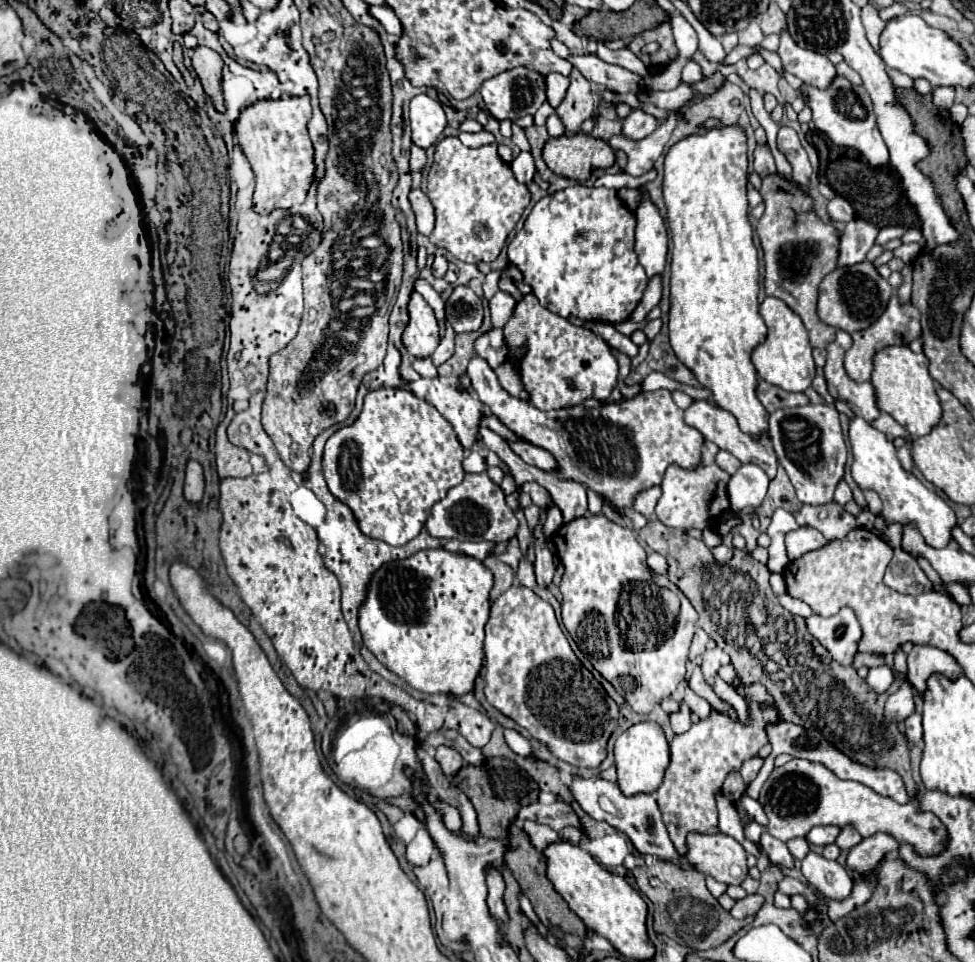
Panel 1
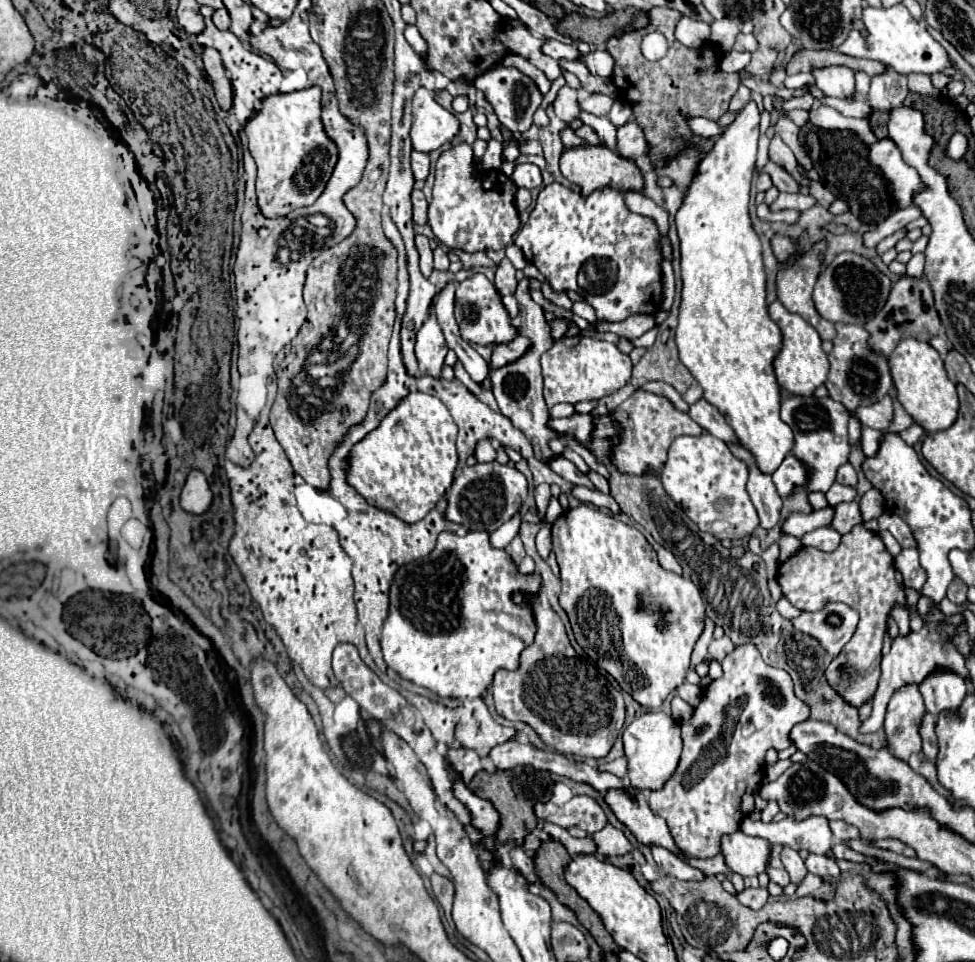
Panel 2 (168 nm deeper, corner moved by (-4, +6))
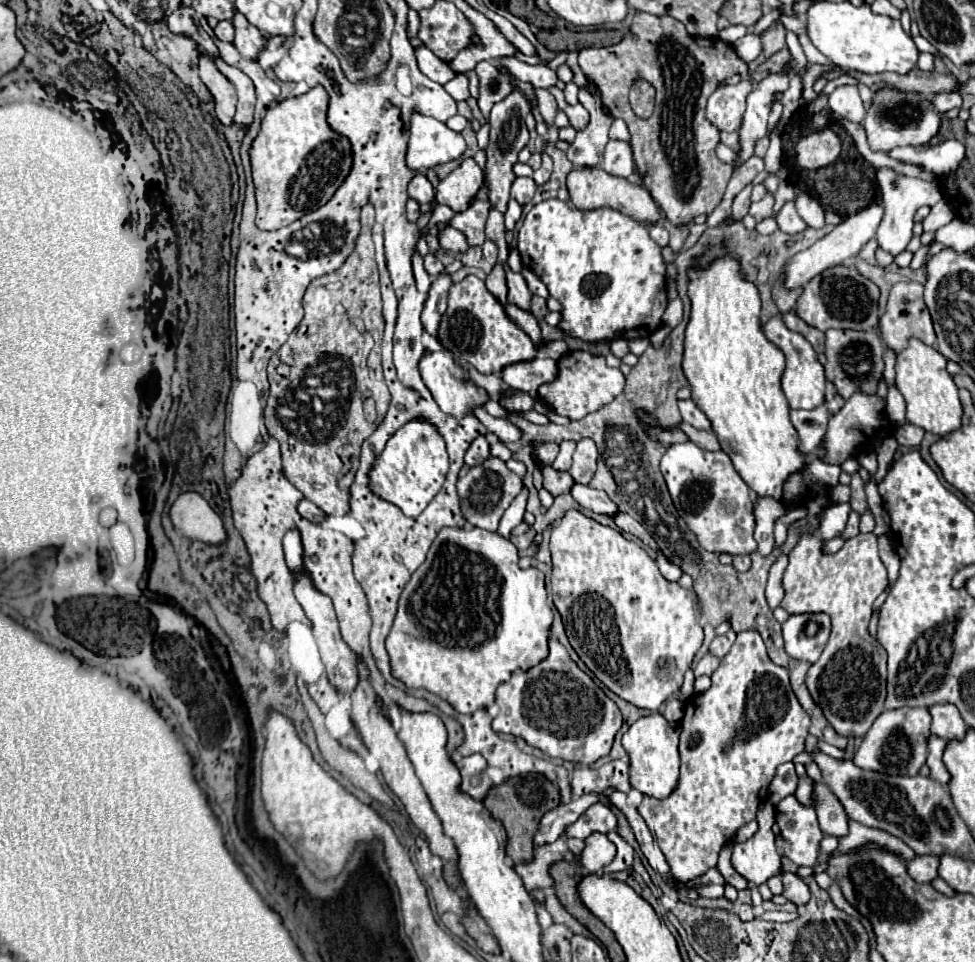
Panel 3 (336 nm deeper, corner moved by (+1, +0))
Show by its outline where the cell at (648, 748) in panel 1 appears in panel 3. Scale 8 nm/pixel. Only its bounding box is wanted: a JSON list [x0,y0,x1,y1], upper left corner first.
[622,713,678,799]

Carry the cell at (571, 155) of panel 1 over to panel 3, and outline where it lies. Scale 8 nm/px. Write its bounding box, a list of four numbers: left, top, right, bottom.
[568,167,662,225]

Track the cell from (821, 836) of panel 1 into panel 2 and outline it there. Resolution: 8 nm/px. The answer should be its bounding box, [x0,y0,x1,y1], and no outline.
[741,817,833,855]

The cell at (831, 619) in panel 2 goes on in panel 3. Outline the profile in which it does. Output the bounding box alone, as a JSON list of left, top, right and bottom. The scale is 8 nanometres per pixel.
[782,613,830,663]

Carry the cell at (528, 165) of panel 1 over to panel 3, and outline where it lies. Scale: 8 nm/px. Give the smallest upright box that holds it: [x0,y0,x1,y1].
[512,177,536,205]

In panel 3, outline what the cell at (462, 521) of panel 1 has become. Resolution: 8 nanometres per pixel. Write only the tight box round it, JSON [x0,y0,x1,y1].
[458,457,522,531]

